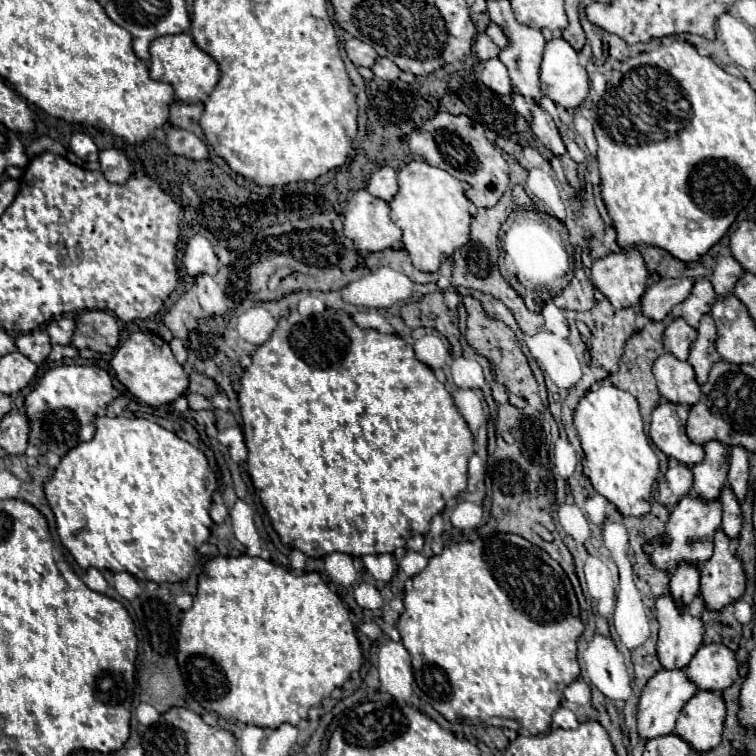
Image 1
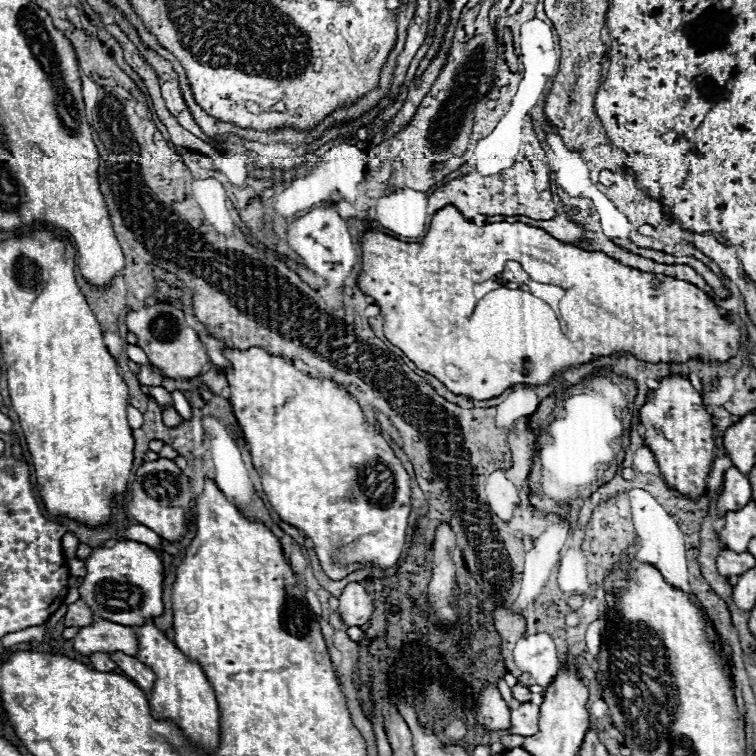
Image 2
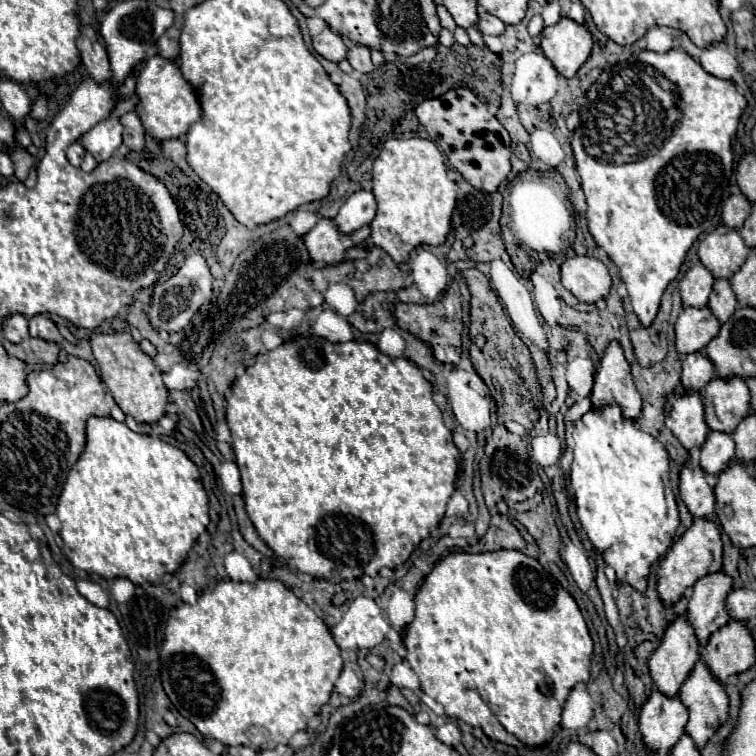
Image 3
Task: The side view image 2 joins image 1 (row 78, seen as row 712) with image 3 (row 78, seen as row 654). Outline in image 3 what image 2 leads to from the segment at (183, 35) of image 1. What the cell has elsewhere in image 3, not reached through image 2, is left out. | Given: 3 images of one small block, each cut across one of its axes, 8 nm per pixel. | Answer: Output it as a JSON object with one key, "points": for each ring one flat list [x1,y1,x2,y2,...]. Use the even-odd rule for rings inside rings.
{"points":[[154,54,144,60,136,80,136,94,140,96,136,114,140,116,146,132,158,140,184,136,190,126,200,118,200,102,194,86,182,76,176,62,162,58,160,54]]}

